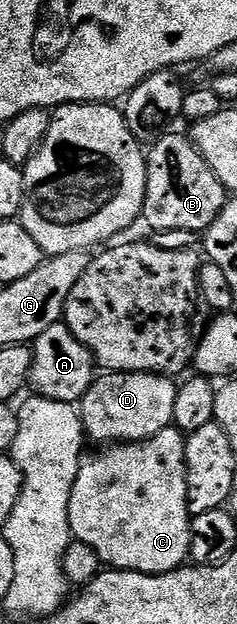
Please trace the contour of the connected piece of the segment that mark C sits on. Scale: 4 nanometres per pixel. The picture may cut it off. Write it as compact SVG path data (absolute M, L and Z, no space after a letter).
M170 426L148 440L139 440L136 444L114 444L81 459L78 478L70 494L70 530L75 539L98 554L101 565L122 572L157 576L174 571L189 559L192 517L188 514L185 439L185 433Z

